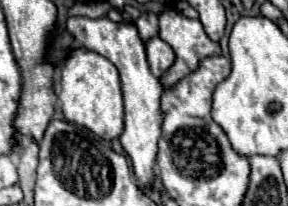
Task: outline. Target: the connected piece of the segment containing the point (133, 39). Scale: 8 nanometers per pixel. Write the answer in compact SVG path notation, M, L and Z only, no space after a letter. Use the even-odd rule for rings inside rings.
M78 16L66 20L66 30L68 34L72 34L78 46L106 56L120 72L122 96L124 96L124 132L120 136L120 142L132 160L138 186L144 188L154 178L156 150L158 150L156 142L160 138L160 124L162 124L162 112L160 112L162 86L148 68L144 42L138 34L138 28L132 22L124 24L124 22L112 22L110 18Z

